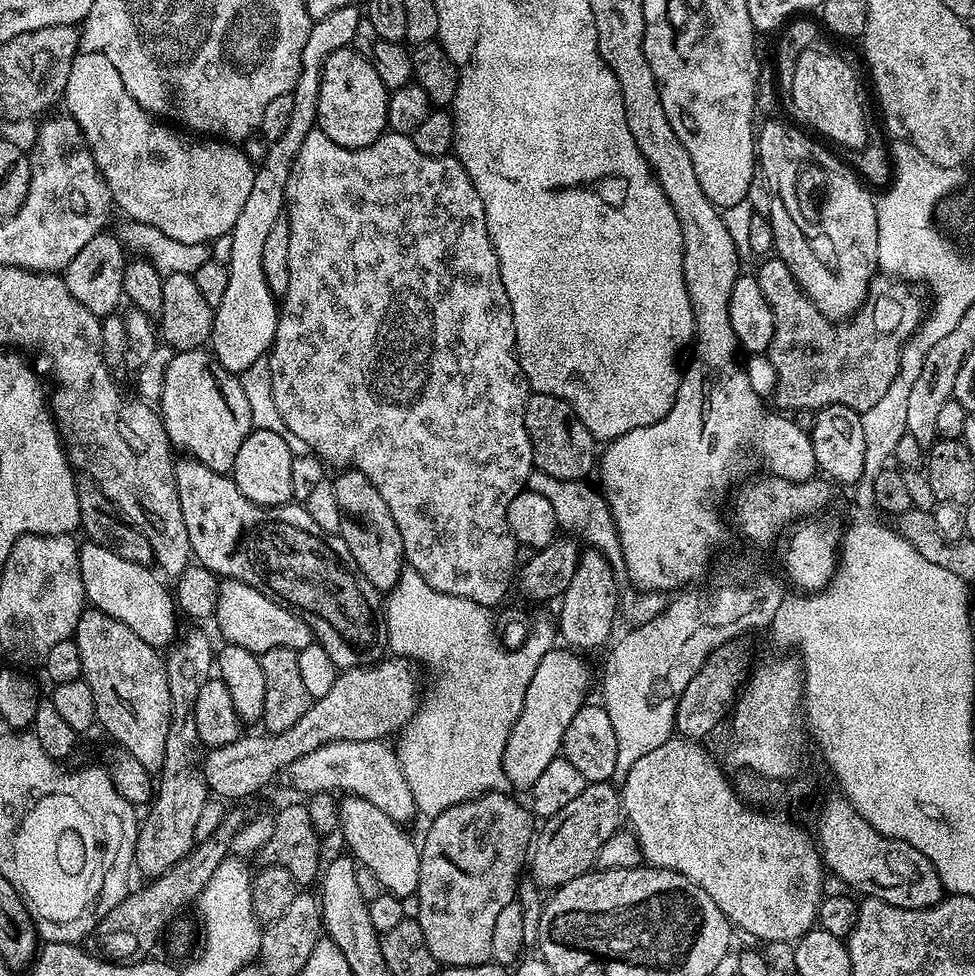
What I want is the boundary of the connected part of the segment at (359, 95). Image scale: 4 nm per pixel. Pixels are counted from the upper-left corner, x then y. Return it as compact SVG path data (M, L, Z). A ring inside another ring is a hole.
M355 47L334 50L322 66L322 80L318 90L318 114L316 122L319 131L343 148L361 148L370 146L378 137L384 135L388 128L386 106L388 89L378 78L378 73Z

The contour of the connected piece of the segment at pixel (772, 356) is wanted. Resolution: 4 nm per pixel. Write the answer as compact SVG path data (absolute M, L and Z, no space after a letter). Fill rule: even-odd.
M768 258L761 264L764 265L758 270L755 269L754 275L774 314L774 338L766 355L777 371L775 407L780 410L819 410L827 404L841 404L850 406L850 410L861 414L870 410L870 406L877 404L886 395L890 382L894 382L904 344L916 333L926 315L926 300L924 304L920 297L921 289L909 281L897 280L895 276L877 274L868 283L868 297L864 299L863 306L850 317L831 320L826 314L822 314L818 306L802 291L800 283L784 260Z

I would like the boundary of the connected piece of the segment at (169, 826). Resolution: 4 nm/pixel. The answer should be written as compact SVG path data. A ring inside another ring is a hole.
M188 632L183 636L184 633L166 652L164 669L170 682L172 707L170 734L166 738L164 766L158 773L158 787L147 805L148 813L145 816L143 813L142 823L136 833L134 864L138 872L140 868L141 874L146 876L144 878L160 876L196 847L202 810L210 800L208 784L204 780L203 771L197 766L202 756L202 745L192 711L202 686L206 686L213 675L214 647L204 632Z

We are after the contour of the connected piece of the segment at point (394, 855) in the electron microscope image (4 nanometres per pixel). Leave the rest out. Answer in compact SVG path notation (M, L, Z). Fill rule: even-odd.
M345 795L340 800L340 826L339 835L344 835L344 840L348 843L347 851L359 867L371 870L378 877L378 882L382 882L384 892L390 896L399 896L401 898L415 897L418 890L418 870L420 869L420 850L417 841L412 841L407 836L405 825L394 822L390 818L386 818L386 814L382 814L382 810L378 810L378 806L374 806L370 802L366 802L357 796Z

